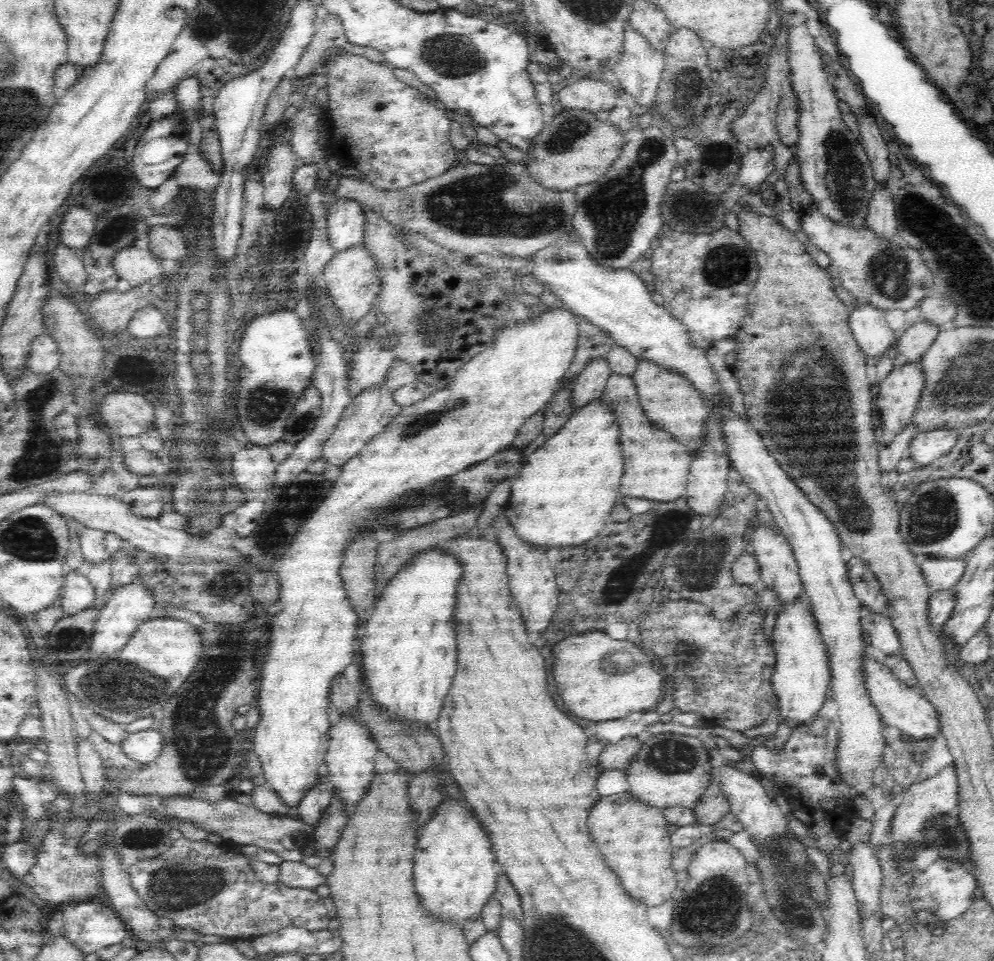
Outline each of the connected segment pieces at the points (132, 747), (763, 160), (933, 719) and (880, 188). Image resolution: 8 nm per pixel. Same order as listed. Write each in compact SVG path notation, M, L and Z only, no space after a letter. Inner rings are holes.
M147 729L128 733L119 745L130 760L146 765L158 758L163 747L163 738L160 731Z
M769 146L754 148L742 157L738 182L751 192L758 186L766 188L766 177L774 170L773 152Z
M865 654L862 670L866 692L886 726L898 728L902 736L909 741L926 740L933 737L933 734L940 733L938 713L934 710L933 704L930 704L926 697L918 695L912 687L898 680L883 662Z
M876 184L865 222L877 238L898 239L897 216L887 184Z

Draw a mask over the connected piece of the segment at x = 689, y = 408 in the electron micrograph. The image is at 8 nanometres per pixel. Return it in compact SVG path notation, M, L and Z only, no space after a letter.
M638 361L630 378L634 382L639 403L645 415L654 422L654 425L670 433L680 444L684 444L690 454L696 454L698 452L696 446L701 445L705 422L711 411L708 400L695 390L684 375L672 369L666 369L662 365Z

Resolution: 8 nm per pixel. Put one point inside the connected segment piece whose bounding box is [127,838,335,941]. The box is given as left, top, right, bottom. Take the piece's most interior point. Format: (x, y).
(213, 891)

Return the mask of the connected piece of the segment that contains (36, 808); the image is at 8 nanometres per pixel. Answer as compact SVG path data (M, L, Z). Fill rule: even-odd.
M16 776L13 784L13 789L20 795L20 803L26 807L24 812L24 822L22 827L32 827L37 824L38 820L42 820L45 815L44 805L52 803L58 796L57 790L53 787L52 783L48 785L45 780L35 780L27 776Z

